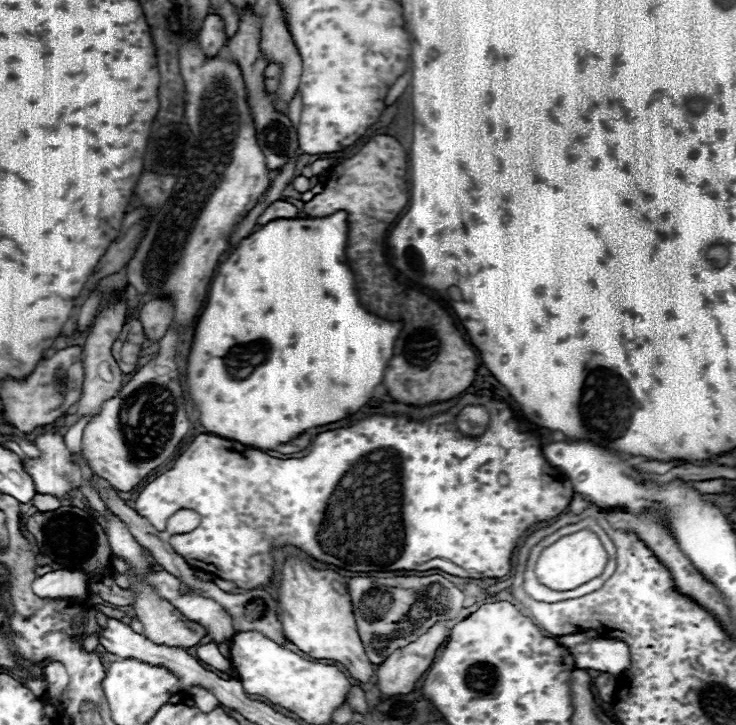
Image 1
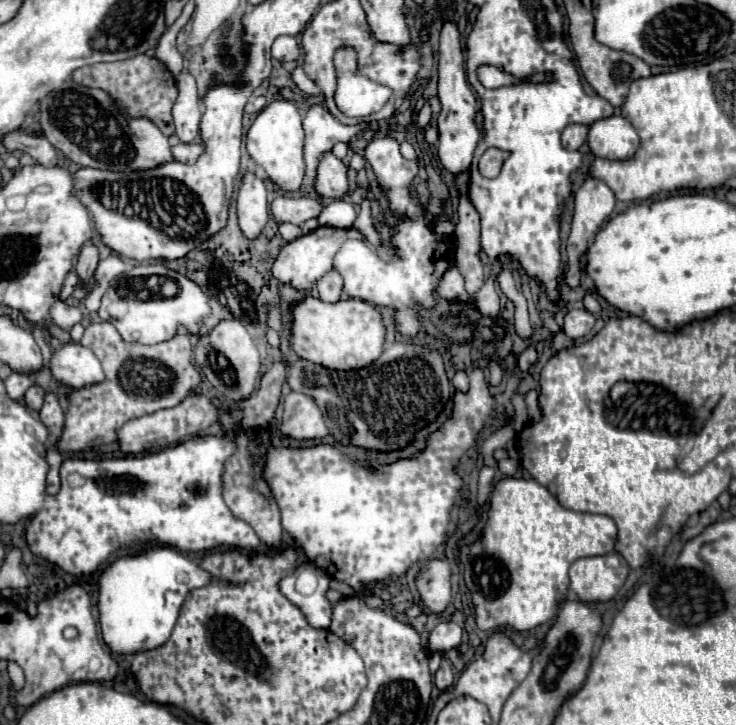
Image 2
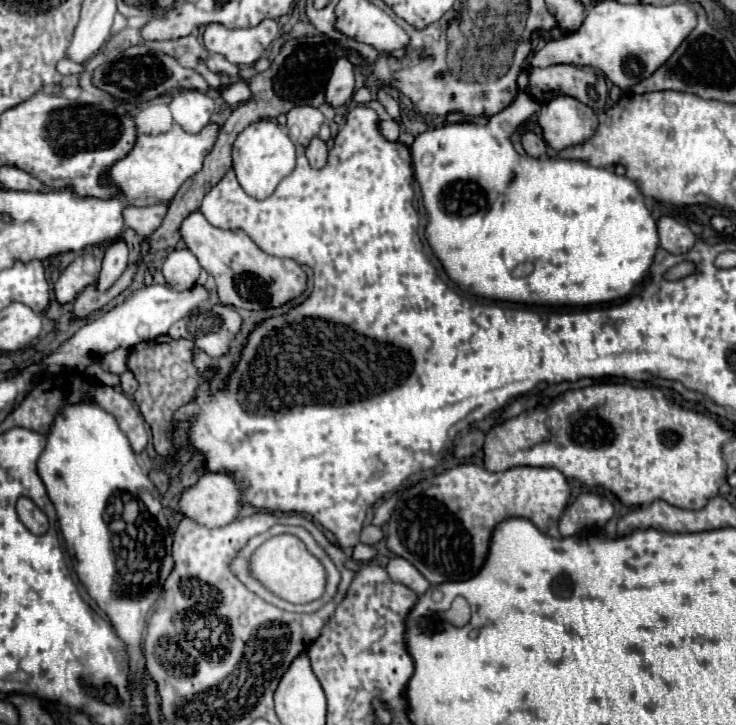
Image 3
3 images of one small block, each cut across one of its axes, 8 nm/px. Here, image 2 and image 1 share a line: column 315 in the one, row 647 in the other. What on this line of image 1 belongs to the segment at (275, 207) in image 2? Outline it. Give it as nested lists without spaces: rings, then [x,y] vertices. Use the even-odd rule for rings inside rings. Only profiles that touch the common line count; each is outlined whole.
[[[208,642],[208,644],[202,644],[198,648],[198,658],[200,662],[216,668],[216,670],[222,670],[222,672],[228,672],[228,660],[220,654],[218,646],[214,642]]]

